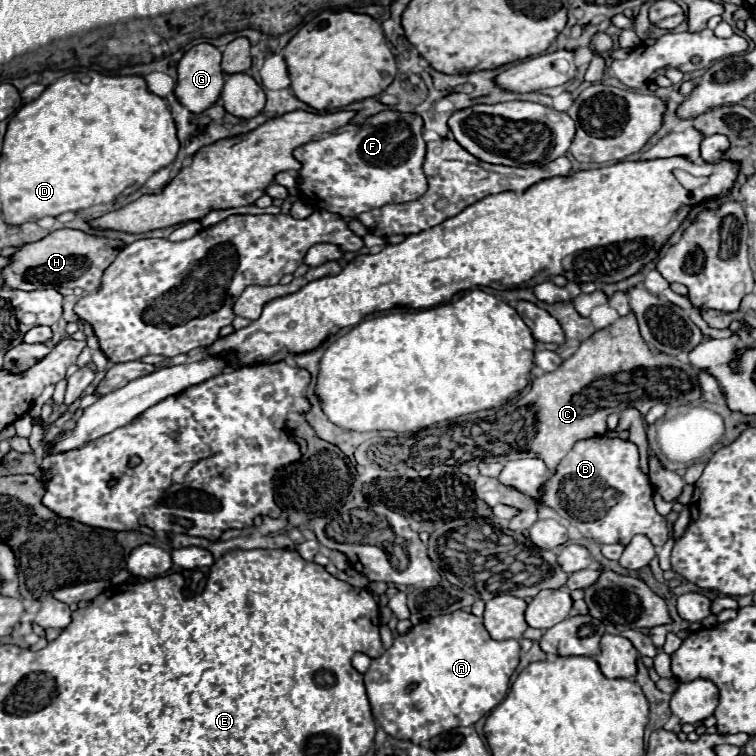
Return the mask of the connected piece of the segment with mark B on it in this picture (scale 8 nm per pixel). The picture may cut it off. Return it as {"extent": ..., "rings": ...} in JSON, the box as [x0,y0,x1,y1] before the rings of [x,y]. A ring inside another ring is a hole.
{"extent":[540,436,668,546],"rings":[[[596,436],[584,438],[574,444],[574,448],[560,460],[556,472],[544,482],[540,488],[540,504],[552,508],[564,522],[572,524],[580,530],[582,536],[592,538],[600,544],[628,544],[632,536],[646,534],[654,546],[662,546],[668,538],[668,526],[664,516],[660,516],[654,508],[654,488],[650,484],[648,474],[644,474],[638,466],[638,448],[630,440]]]}

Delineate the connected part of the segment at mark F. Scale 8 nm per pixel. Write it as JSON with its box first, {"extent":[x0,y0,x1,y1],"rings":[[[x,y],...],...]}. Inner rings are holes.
{"extent":[294,110,426,218],"rings":[[[382,110],[362,124],[350,130],[338,130],[324,138],[316,138],[298,146],[294,150],[294,158],[302,164],[296,172],[298,194],[316,210],[336,212],[344,218],[356,218],[362,212],[382,208],[394,202],[412,202],[426,192],[426,176],[422,172],[422,162],[426,156],[426,142],[422,138],[422,118],[412,112],[398,110]]]}

